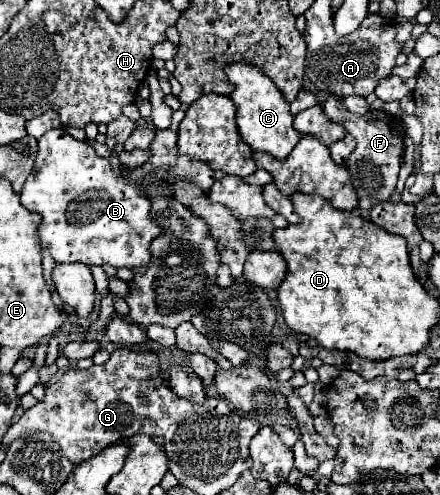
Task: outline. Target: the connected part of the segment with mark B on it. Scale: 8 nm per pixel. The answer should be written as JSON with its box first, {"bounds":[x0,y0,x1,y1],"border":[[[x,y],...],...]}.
{"bounds":[19,128,167,272],"border":[[[61,128],[41,136],[35,168],[19,198],[23,206],[43,216],[37,234],[57,264],[109,264],[145,272],[151,264],[151,242],[167,232],[151,220],[149,196],[137,184],[115,176],[107,158],[97,156],[87,142],[71,138]]]}

